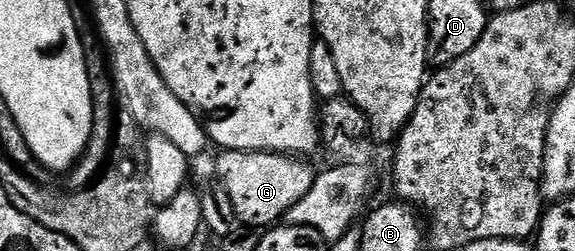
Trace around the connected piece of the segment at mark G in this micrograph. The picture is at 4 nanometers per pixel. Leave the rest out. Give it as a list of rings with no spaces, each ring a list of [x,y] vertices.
[[[225,151],[220,155],[222,157],[217,165],[217,173],[221,177],[218,178],[235,207],[238,222],[253,220],[257,225],[272,226],[280,222],[288,214],[289,208],[299,203],[313,186],[315,169],[304,165],[301,162],[304,160],[274,153]]]

